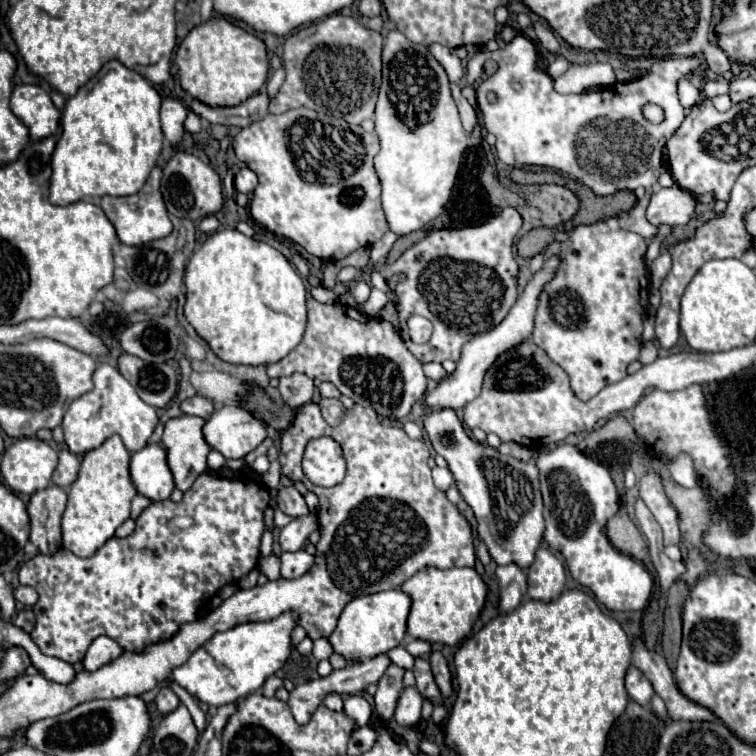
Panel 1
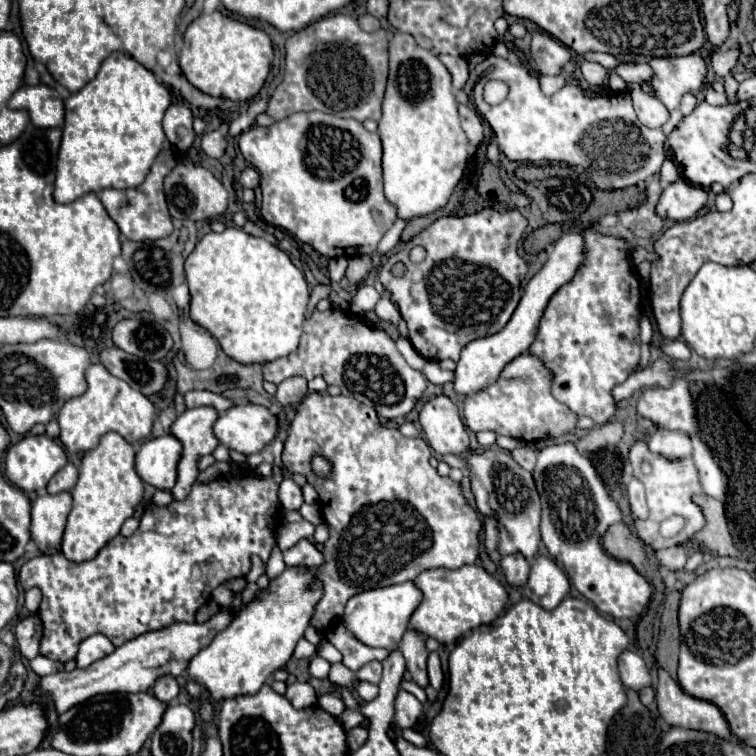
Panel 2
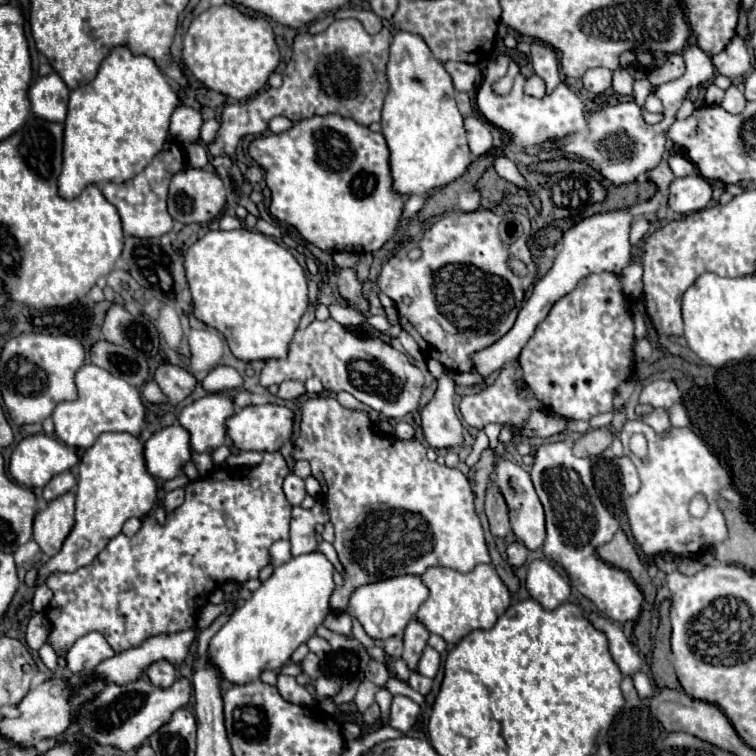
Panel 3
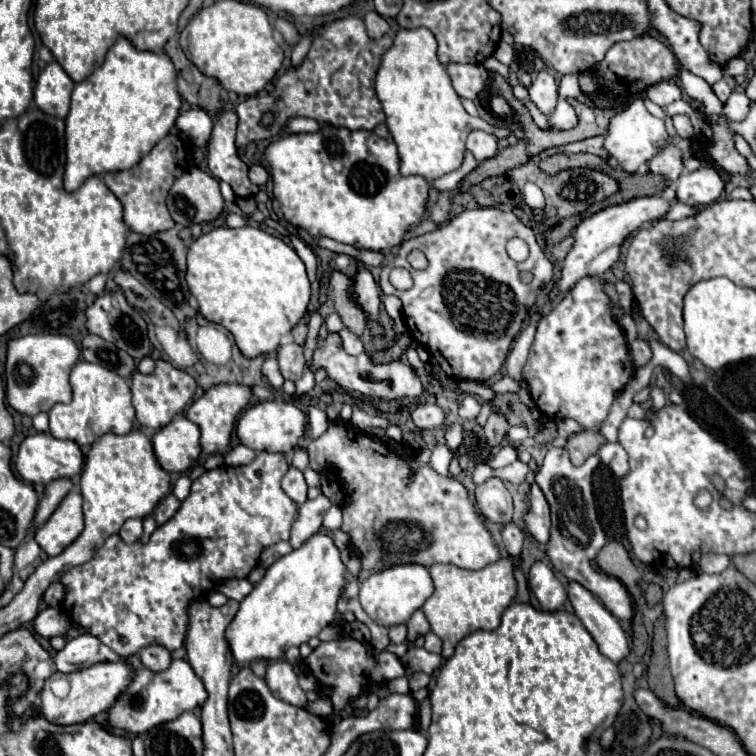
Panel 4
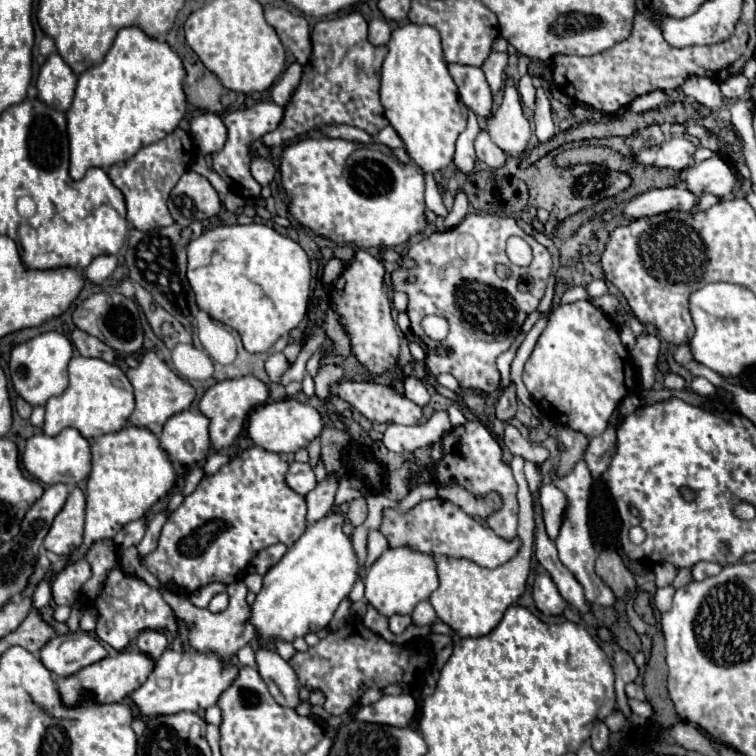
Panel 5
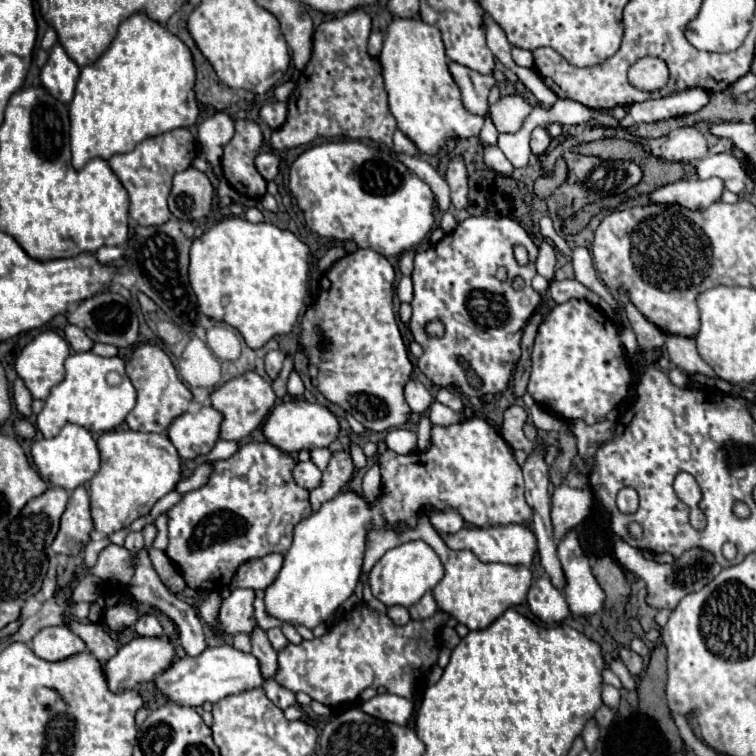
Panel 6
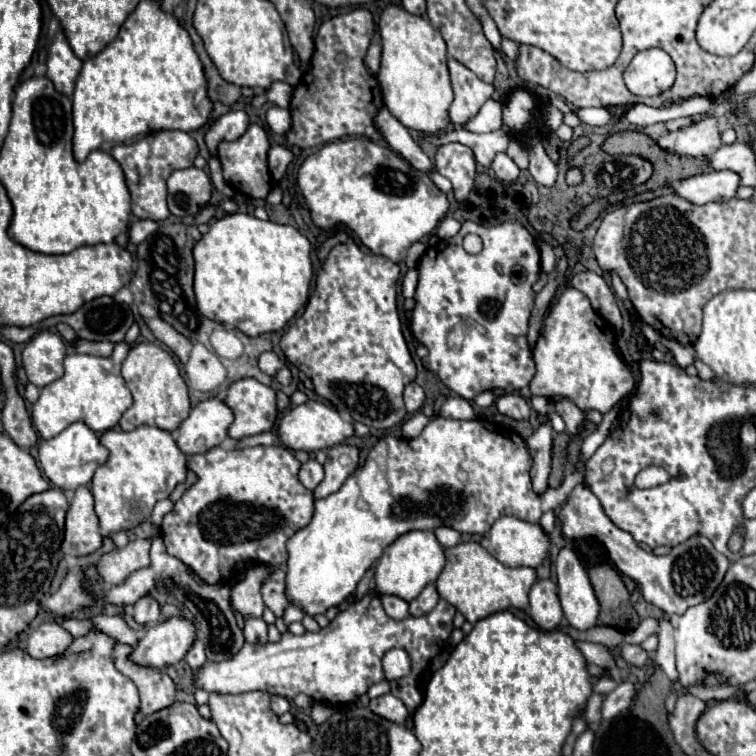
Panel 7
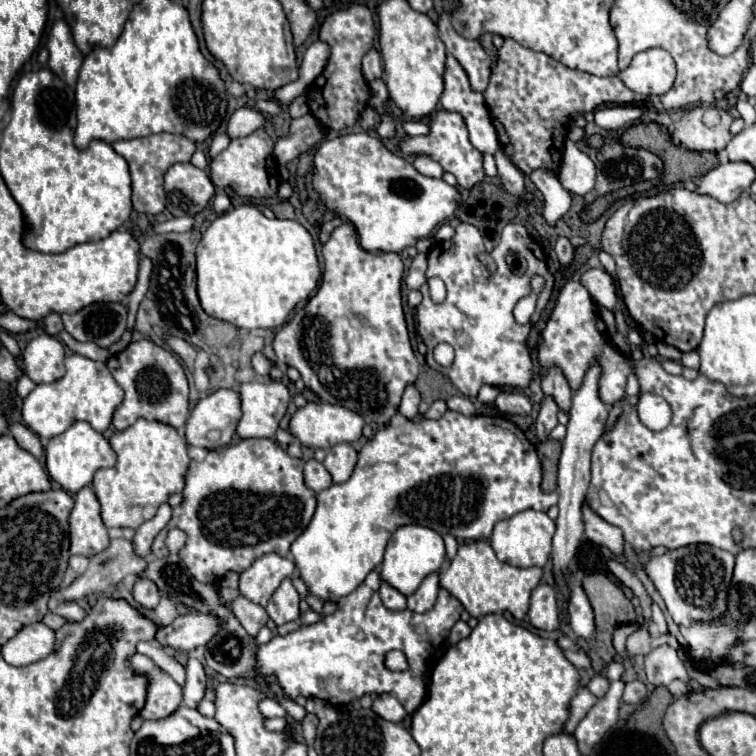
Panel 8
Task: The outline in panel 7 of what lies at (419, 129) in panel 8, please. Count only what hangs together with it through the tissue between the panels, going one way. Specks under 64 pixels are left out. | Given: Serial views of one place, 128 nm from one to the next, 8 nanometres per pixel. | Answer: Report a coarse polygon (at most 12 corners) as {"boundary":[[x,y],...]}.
{"boundary":[[456,128],[442,136],[424,136],[434,144],[460,142],[478,164],[490,168],[494,156],[508,146],[501,129],[464,134]]}

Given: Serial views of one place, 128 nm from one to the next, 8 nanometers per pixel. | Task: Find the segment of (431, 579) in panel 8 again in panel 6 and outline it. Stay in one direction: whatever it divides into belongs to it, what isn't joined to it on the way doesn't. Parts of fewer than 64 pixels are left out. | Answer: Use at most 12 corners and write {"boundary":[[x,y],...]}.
{"boundary":[[422,596],[410,608],[412,620],[428,620],[438,610],[434,596]]}

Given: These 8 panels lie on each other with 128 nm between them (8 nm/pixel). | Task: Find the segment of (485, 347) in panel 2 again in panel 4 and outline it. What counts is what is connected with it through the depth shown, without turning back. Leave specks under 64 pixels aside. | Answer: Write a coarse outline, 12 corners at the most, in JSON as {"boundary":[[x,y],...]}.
{"boundary":[[658,196],[584,218],[550,300],[608,272],[622,242],[670,208]]}

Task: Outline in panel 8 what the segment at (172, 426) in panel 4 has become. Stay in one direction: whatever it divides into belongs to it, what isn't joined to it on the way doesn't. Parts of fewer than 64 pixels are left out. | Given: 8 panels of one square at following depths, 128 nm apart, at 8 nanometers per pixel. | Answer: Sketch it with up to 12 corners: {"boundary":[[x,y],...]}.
{"boundary":[[216,390],[194,406],[184,438],[206,450],[234,438],[240,396]]}

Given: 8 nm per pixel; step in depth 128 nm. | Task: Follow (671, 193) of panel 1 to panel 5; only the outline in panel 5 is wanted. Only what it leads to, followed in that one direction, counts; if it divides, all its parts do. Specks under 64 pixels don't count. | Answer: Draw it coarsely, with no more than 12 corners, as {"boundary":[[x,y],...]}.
{"boundary":[[720,154],[682,174],[692,194],[728,196],[734,170]]}

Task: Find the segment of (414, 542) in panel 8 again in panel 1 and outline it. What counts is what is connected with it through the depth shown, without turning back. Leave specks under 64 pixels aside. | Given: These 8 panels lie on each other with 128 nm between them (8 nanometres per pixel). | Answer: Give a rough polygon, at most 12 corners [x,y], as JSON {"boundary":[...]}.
{"boundary":[[400,590],[346,604],[332,650],[348,662],[396,648],[410,596]]}

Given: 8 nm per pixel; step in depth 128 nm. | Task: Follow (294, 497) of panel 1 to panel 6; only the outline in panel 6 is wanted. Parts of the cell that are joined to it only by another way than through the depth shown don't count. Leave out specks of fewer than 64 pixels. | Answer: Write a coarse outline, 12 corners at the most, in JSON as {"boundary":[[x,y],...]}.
{"boundary":[[308,460],[298,462],[292,476],[298,486],[312,490],[322,472]]}

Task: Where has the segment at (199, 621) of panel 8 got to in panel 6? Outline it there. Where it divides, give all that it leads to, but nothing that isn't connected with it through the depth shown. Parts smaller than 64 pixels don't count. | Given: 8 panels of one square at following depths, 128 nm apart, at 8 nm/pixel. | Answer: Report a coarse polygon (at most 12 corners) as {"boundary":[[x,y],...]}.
{"boundary":[[134,638],[102,664],[118,694],[154,680],[176,656],[162,638]]}

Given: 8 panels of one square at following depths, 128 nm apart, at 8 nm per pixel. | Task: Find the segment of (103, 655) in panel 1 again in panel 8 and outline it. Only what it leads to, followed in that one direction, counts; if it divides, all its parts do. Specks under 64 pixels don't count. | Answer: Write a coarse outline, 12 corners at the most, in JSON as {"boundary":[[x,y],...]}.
{"boundary":[[46,624],[24,626],[2,648],[12,666],[46,658],[56,634]]}

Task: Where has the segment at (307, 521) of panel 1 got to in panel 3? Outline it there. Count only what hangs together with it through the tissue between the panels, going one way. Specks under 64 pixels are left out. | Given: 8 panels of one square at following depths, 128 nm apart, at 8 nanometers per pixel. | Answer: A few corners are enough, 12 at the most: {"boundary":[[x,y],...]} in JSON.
{"boundary":[[278,540],[272,544],[270,556],[272,564],[288,562],[290,556],[290,542]]}

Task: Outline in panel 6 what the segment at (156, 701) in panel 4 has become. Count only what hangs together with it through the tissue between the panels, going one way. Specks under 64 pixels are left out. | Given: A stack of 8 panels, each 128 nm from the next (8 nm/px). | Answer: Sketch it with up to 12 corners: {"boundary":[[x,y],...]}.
{"boundary":[[232,644],[176,658],[154,678],[178,706],[262,686],[258,660]]}

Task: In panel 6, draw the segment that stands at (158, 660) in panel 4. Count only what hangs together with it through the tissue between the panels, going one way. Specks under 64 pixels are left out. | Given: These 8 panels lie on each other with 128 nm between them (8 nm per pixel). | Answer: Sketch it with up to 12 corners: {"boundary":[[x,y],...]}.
{"boundary":[[154,614],[136,622],[138,636],[158,638],[162,626]]}

